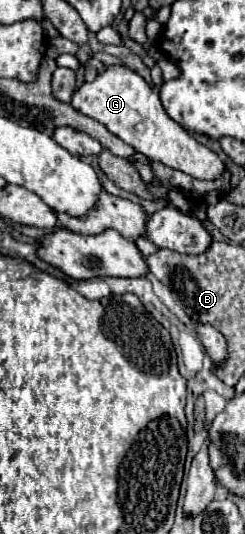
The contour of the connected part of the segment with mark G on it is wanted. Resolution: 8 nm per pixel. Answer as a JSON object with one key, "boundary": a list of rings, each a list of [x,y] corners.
{"boundary":[[[107,66],[93,82],[83,82],[81,88],[73,92],[71,106],[81,114],[105,124],[111,134],[119,136],[149,160],[157,160],[197,180],[217,180],[217,176],[223,172],[223,162],[219,156],[199,144],[177,122],[173,122],[165,114],[159,94],[137,72],[125,66]]]}

